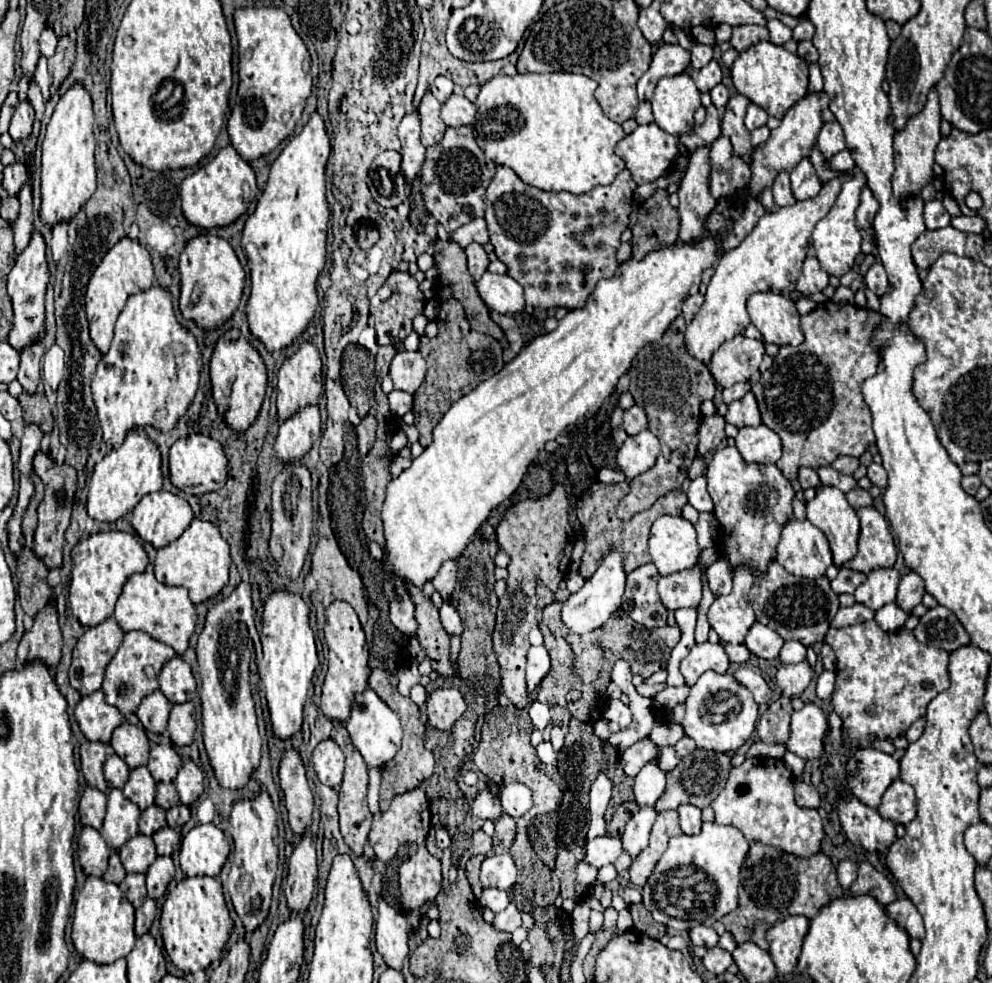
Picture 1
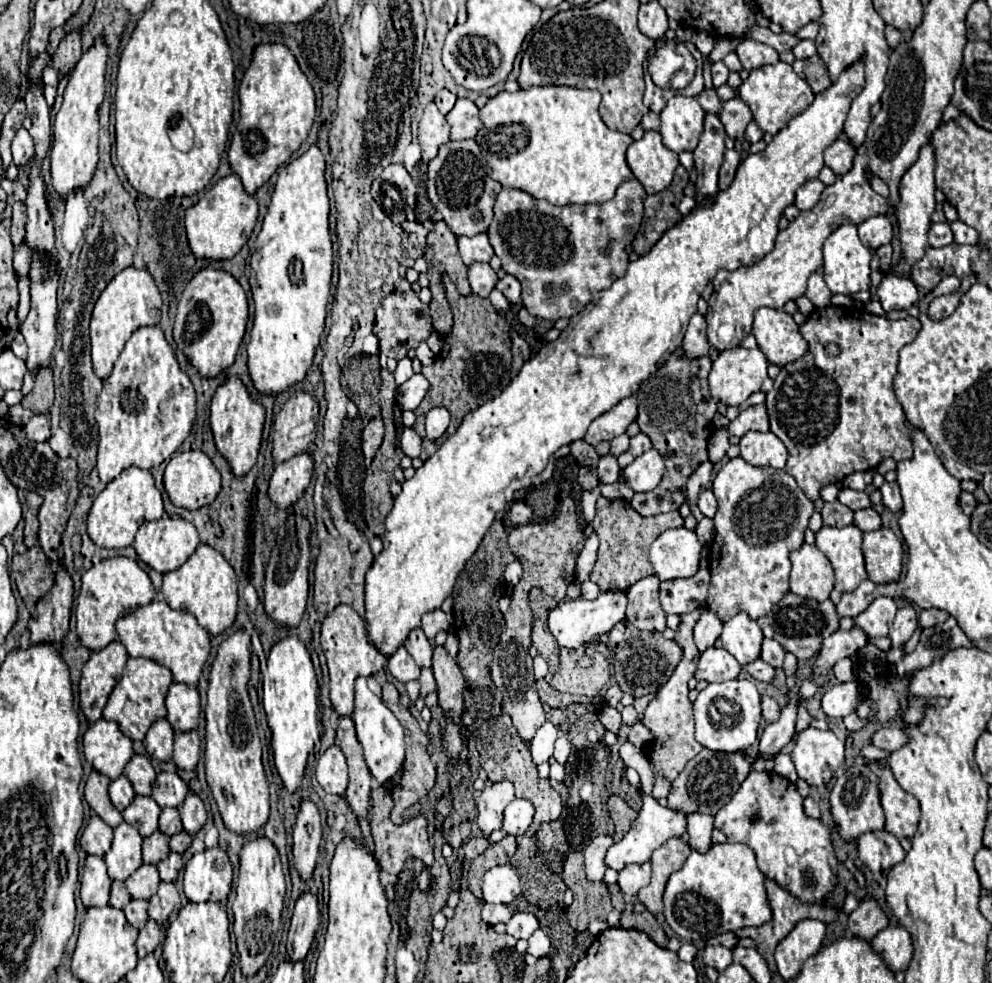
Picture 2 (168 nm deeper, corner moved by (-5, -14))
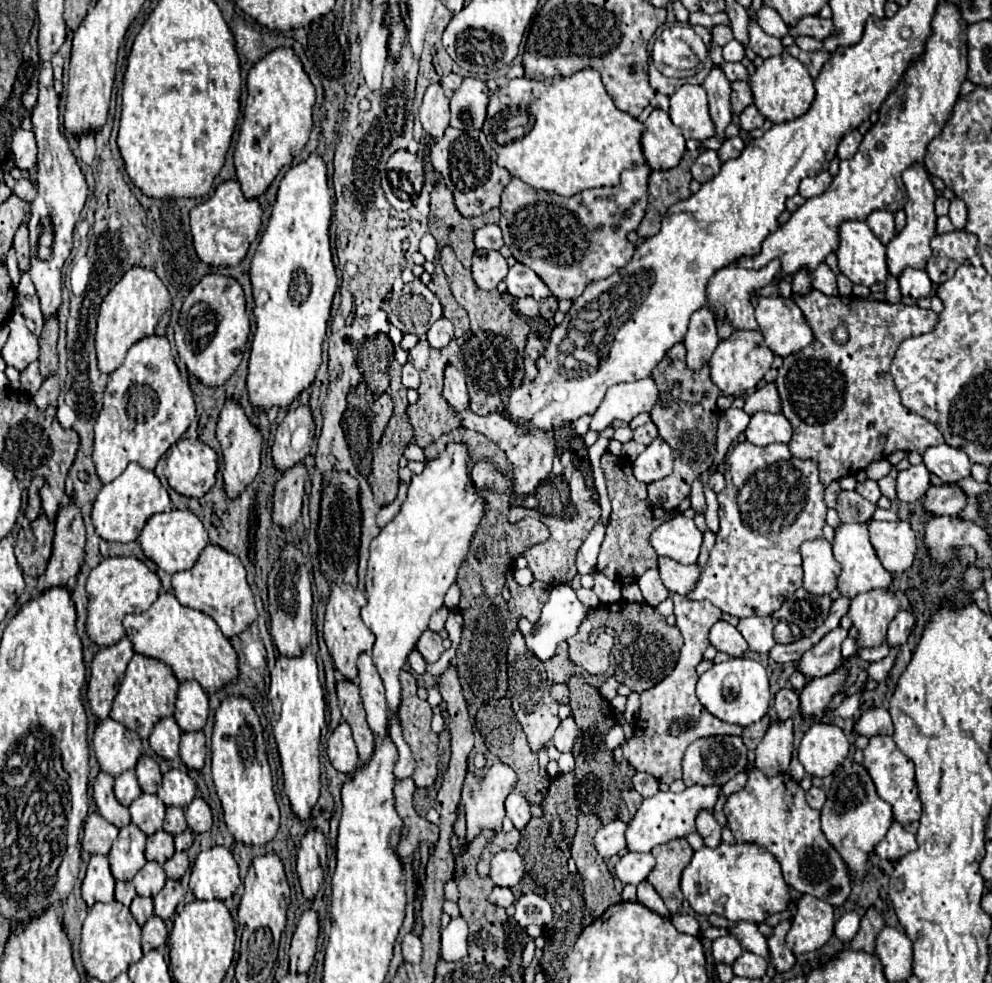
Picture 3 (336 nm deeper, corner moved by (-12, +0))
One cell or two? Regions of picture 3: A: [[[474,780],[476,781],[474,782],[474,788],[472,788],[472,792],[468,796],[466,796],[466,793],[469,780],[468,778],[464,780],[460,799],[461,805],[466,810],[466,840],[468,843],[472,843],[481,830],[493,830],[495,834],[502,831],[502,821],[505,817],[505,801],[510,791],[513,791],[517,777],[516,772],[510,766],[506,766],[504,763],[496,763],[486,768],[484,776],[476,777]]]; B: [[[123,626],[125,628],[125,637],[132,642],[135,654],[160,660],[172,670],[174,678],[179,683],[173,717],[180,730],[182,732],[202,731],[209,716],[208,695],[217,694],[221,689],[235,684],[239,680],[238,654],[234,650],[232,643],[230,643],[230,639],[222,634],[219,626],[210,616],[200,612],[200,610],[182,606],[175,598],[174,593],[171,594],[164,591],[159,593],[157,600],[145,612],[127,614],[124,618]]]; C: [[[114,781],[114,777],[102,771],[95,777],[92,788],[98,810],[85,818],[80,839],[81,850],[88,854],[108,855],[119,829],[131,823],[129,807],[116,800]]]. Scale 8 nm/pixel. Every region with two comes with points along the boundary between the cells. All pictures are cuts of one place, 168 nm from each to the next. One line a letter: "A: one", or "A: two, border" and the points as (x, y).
A: one
B: two, border (179, 683), (185, 679), (193, 679), (209, 694)
C: two, border (96, 811), (108, 821), (119, 828)

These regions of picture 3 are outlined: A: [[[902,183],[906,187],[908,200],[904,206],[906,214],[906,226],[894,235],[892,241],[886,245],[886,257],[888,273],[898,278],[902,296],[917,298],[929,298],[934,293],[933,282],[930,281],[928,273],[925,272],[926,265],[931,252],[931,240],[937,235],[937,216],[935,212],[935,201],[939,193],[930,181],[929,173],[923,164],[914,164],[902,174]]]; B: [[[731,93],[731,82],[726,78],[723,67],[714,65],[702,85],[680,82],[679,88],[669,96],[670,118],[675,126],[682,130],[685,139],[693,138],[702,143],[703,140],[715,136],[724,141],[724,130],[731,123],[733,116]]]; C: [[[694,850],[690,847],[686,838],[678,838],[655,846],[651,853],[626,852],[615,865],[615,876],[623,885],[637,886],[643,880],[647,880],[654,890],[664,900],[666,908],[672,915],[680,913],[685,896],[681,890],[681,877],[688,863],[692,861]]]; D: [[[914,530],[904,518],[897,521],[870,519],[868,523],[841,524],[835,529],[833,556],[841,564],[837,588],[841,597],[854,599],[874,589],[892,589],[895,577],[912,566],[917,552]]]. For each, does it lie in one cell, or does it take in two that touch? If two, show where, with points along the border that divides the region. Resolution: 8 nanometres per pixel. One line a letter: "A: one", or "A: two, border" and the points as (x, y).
A: two, border (924, 270), (909, 266), (900, 273), (898, 278)
B: two, border (701, 85), (707, 96), (709, 115), (715, 127), (715, 135)
C: two, border (651, 852), (654, 864), (646, 879)
D: two, border (867, 523), (869, 542), (881, 565), (894, 577)

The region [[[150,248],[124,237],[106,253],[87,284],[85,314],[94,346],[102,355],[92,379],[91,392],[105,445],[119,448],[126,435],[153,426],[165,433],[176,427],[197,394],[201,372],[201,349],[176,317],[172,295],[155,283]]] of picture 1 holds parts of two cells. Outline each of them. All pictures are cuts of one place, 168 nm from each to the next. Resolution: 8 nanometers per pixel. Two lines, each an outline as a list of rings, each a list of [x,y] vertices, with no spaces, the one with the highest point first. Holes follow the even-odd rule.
[[[124,237],[106,253],[88,281],[85,314],[88,319],[90,338],[96,349],[103,355],[110,349],[118,315],[124,309],[128,298],[143,293],[156,284],[149,251],[150,248],[139,244],[138,240]]]
[[[152,285],[143,293],[134,294],[118,315],[110,349],[102,355],[92,379],[91,392],[96,406],[97,421],[105,445],[109,449],[119,448],[126,435],[134,430],[153,426],[156,431],[165,433],[176,427],[192,404],[197,394],[201,372],[201,349],[174,315],[172,295],[160,286]]]

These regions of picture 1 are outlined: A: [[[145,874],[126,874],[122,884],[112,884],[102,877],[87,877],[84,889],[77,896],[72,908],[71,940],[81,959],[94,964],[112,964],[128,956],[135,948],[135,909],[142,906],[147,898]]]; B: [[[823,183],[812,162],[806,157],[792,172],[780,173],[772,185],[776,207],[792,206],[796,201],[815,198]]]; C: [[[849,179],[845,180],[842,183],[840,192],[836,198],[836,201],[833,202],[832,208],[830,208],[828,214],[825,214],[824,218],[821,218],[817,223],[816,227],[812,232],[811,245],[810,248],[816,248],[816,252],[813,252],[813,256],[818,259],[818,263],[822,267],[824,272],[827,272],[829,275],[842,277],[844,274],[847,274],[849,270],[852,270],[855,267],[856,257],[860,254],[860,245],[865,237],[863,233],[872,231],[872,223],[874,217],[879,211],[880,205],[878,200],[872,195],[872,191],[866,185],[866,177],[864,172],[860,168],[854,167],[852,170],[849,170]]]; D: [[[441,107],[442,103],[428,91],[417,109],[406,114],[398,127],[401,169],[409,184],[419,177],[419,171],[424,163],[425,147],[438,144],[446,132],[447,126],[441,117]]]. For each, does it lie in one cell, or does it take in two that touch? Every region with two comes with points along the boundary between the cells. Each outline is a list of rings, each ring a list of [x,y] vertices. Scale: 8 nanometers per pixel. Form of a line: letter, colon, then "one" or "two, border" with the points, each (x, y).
A: two, border (119, 885), (118, 887), (123, 895), (135, 908)
B: two, border (789, 172), (790, 189), (796, 200)
C: two, border (865, 185), (859, 192), (859, 201), (854, 213), (855, 225), (863, 232)
D: two, border (417, 109), (416, 112), (420, 122), (420, 140), (424, 147)

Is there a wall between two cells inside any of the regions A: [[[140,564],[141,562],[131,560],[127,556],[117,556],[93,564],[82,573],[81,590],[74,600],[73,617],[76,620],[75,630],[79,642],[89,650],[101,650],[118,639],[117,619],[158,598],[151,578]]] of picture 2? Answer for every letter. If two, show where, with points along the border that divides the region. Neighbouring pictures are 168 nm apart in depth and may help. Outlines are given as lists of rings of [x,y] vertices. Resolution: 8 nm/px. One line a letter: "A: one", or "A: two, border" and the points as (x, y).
A: one

